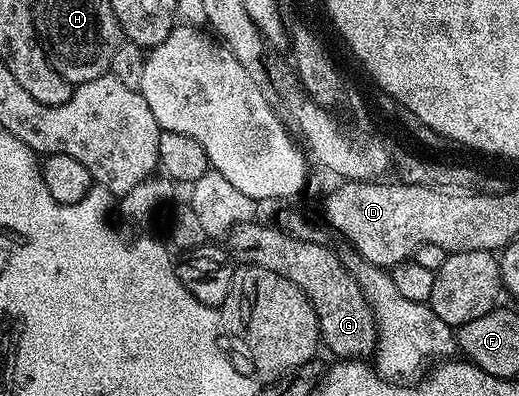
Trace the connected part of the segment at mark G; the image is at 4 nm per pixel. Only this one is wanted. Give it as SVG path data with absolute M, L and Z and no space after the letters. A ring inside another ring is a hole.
M265 222L242 223L235 227L228 236L228 247L233 258L239 264L260 265L288 277L296 289L303 291L318 318L318 334L321 342L338 355L339 360L361 360L375 350L378 342L378 329L374 326L374 314L355 281L354 274L345 262L338 260L338 255L322 243L313 243L310 237L289 235L281 226L265 227Z

